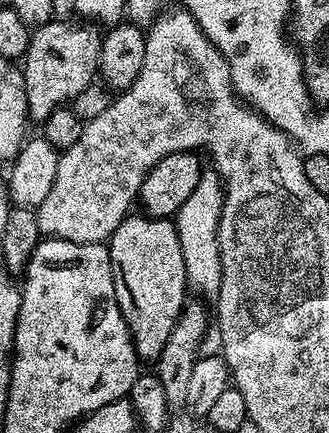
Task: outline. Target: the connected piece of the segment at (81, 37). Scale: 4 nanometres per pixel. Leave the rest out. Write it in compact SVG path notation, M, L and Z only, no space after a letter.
M53 17L32 31L32 40L22 60L24 84L28 90L28 113L33 120L48 119L97 78L100 69L102 31L88 21L67 23Z

